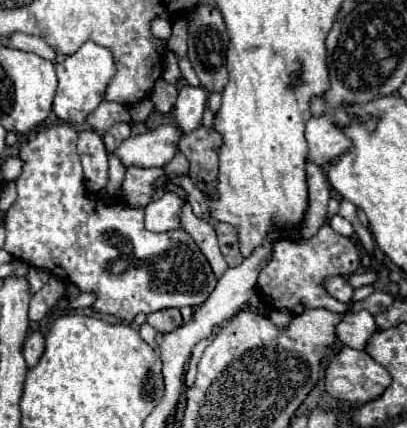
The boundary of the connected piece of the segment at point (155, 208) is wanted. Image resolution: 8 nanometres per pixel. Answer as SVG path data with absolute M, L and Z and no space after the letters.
M165 192L145 208L145 228L149 232L169 232L179 228L179 210L185 200L175 192Z

